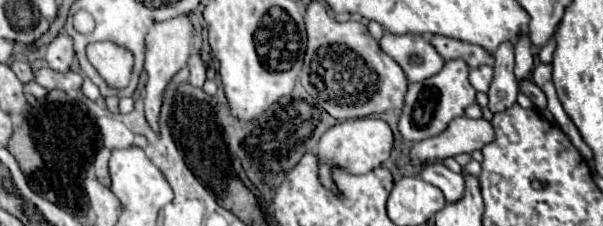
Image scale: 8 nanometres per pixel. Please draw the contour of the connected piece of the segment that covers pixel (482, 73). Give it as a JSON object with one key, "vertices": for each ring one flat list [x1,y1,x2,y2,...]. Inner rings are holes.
{"vertices":[[481,65,481,67,475,67,469,71,469,83,473,85,475,91,485,93,491,85,491,79,493,79,493,69,489,65]]}

